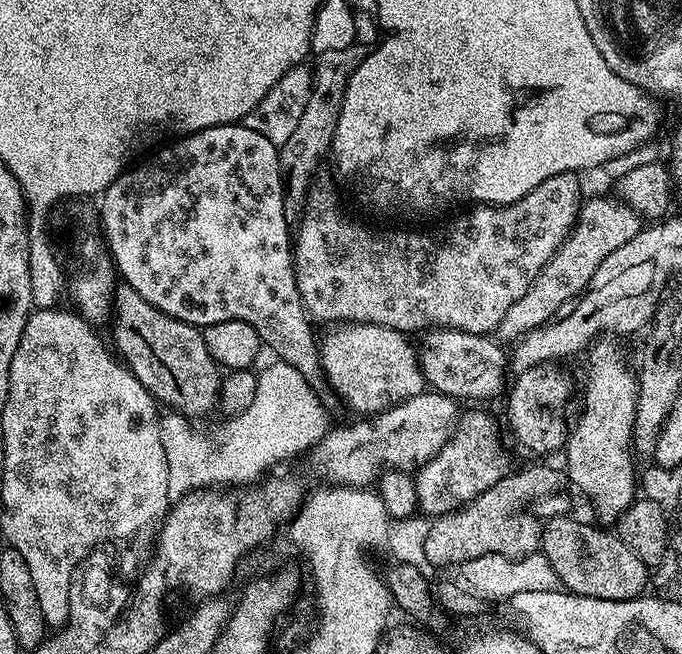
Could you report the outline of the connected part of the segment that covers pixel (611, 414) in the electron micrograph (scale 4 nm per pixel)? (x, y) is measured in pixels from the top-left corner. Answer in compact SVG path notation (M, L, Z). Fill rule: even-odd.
M601 338L587 349L588 373L584 376L584 409L581 410L568 440L566 436L566 447L563 449L564 456L568 459L567 483L569 480L582 495L592 499L592 504L596 507L595 519L604 526L615 525L638 496L638 468L636 472L632 465L638 376L634 368L628 365L623 350L616 344L619 343L615 339Z

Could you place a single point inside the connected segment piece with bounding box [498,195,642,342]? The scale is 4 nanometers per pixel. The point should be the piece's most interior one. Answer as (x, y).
(603, 224)

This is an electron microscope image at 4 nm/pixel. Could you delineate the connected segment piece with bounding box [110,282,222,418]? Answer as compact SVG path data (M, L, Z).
M123 282L117 283L112 310L114 315L110 320L110 340L113 345L118 342L118 322L120 328L122 324L128 326L132 324L152 344L154 352L162 358L168 372L176 376L180 384L180 392L186 398L184 406L188 410L188 417L208 416L212 411L214 413L217 411L222 369L210 354L210 350L206 350L204 333L201 329L150 306L150 302L142 298L142 294L138 294L129 284Z

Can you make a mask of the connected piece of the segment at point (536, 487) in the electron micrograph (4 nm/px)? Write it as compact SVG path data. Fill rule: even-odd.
M532 464L529 468L524 468L521 472L516 470L509 471L490 490L478 494L470 503L464 505L458 511L450 511L444 515L435 517L430 523L431 526L425 529L423 533L423 550L425 551L426 560L431 567L435 566L462 566L466 561L473 561L474 558L480 558L486 554L502 554L517 560L519 556L531 556L539 549L540 538L542 535L541 521L536 521L528 512L523 512L524 504L531 500L539 501L541 498L549 497L552 493L561 491L562 476L555 472L548 464Z

